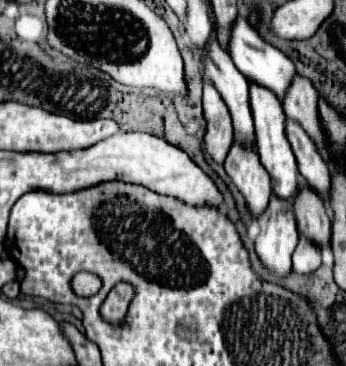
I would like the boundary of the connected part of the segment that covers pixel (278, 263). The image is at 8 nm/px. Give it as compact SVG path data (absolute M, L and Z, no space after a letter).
M271 196L271 202L269 202L265 214L259 216L257 222L259 222L261 232L259 232L259 236L255 238L255 252L257 252L263 268L265 268L267 272L271 272L273 276L277 276L277 278L289 276L289 274L291 274L291 254L293 254L293 250L295 250L295 246L297 246L297 240L299 240L291 204L289 204L289 202L285 204L283 200L277 200L275 196Z

